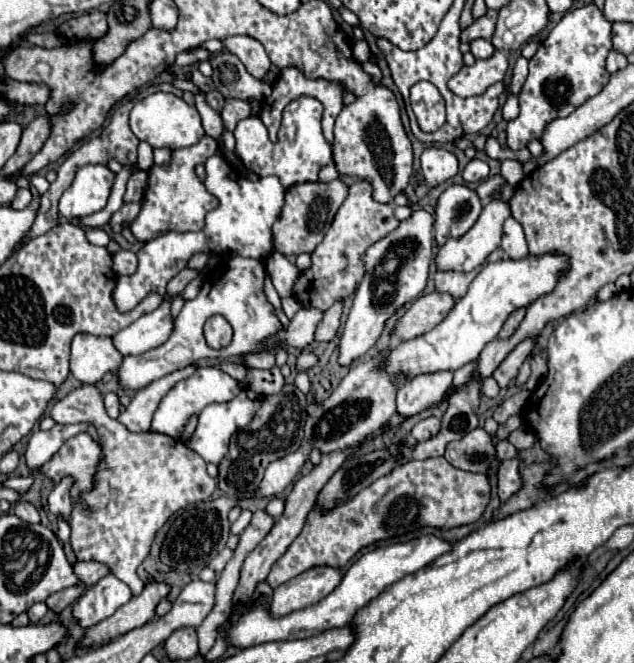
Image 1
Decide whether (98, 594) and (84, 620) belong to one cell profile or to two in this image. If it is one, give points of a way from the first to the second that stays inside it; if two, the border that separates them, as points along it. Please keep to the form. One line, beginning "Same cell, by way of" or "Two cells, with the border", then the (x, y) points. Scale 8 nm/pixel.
Same cell, by way of (98, 616)

